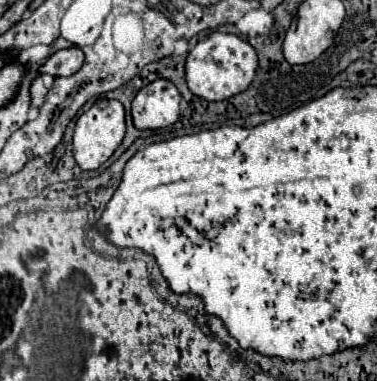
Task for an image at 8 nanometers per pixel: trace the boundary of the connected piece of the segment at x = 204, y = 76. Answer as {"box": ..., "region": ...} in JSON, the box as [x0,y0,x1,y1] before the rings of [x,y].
{"box":[186,32,258,102],"region":[[[212,32],[204,40],[200,40],[186,58],[186,84],[192,94],[208,102],[228,100],[250,86],[256,66],[258,66],[258,56],[256,50],[248,44],[248,40],[236,34]]]}

